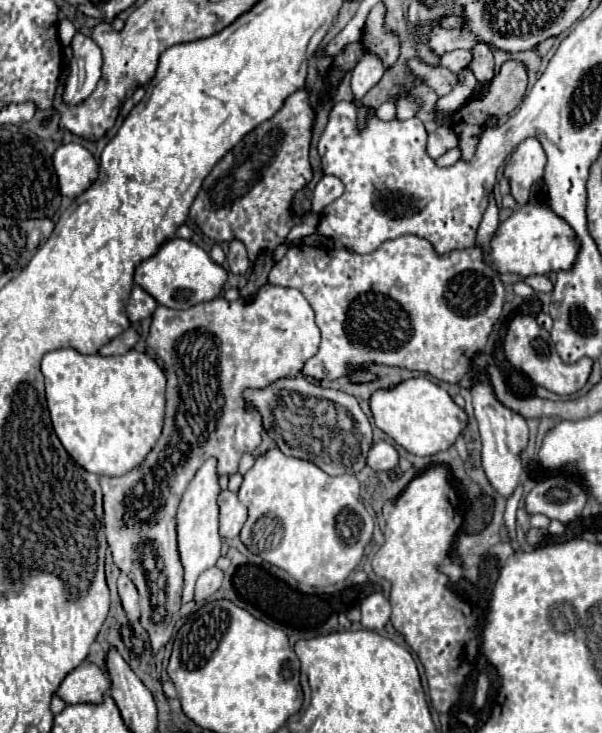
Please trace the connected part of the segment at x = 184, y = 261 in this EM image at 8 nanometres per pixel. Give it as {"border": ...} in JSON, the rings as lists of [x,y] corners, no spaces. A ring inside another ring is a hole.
{"border":[[[174,238],[136,268],[134,282],[152,294],[158,304],[174,310],[188,310],[196,304],[214,300],[222,292],[226,276],[228,272],[216,264],[200,246],[190,240]]]}

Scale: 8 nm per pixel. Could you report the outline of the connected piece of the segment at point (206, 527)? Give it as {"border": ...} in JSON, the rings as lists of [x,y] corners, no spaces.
{"border":[[[208,458],[202,468],[196,472],[192,482],[188,484],[180,508],[178,508],[178,550],[184,566],[184,586],[182,590],[182,603],[188,603],[194,598],[194,582],[196,578],[216,564],[220,558],[220,534],[218,534],[218,498],[220,484],[216,472],[216,458]]]}

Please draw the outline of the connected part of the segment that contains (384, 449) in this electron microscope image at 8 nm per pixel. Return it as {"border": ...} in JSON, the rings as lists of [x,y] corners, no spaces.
{"border":[[[376,442],[370,448],[370,454],[366,456],[366,464],[372,470],[390,472],[390,470],[394,470],[398,466],[398,450],[388,442]]]}

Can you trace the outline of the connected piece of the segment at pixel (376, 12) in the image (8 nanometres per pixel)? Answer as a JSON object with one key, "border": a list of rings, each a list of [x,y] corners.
{"border":[[[376,4],[368,18],[366,18],[366,26],[364,26],[364,48],[376,56],[382,58],[384,66],[392,66],[398,58],[398,52],[400,52],[400,44],[398,44],[398,38],[386,30],[384,26],[384,16],[386,16],[386,8],[384,4]]]}

